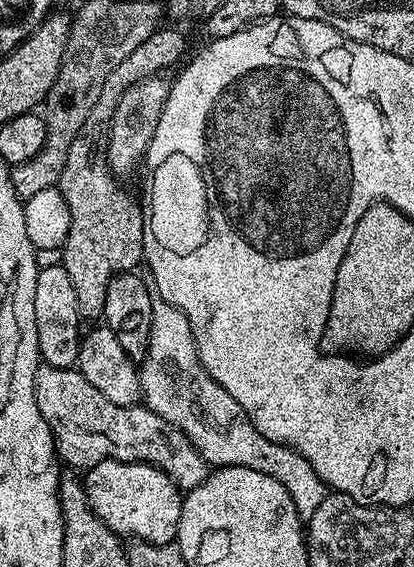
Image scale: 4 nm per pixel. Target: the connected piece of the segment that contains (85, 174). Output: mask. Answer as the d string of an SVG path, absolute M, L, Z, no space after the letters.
M160 27L158 32L145 38L145 42L141 42L141 46L137 46L137 50L133 50L133 54L129 54L129 58L105 78L101 98L97 98L93 110L89 110L85 126L81 126L77 138L73 138L73 146L69 146L69 158L65 158L65 170L57 185L69 210L68 236L61 247L62 265L73 282L77 310L84 321L98 321L102 317L105 294L113 276L138 269L144 263L144 209L140 201L138 204L125 189L119 188L120 181L105 170L105 152L101 145L105 140L105 121L115 113L121 94L145 78L166 73L166 68L175 63L178 65L184 59L186 38L177 29L167 27Z

